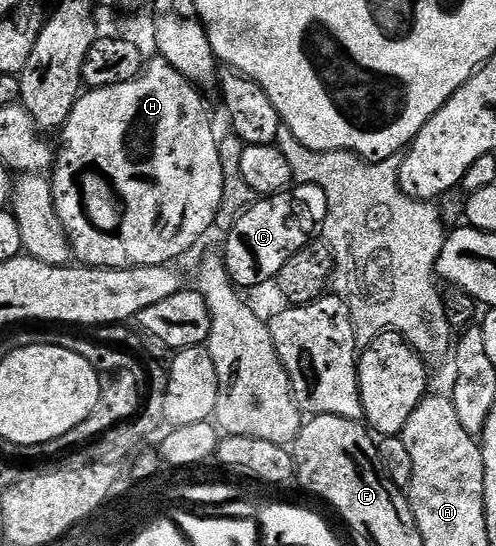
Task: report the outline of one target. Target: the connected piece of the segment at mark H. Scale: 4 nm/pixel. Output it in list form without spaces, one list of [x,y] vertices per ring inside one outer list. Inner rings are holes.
[[[153,56],[145,63],[145,69],[137,78],[123,84],[104,86],[98,90],[86,89],[71,108],[64,126],[59,131],[61,150],[56,151],[51,181],[53,184],[53,203],[59,220],[69,237],[69,247],[73,249],[73,258],[86,266],[102,266],[108,270],[126,270],[132,266],[163,266],[176,263],[180,254],[185,254],[205,233],[214,229],[216,213],[219,212],[220,200],[223,199],[223,169],[219,164],[219,134],[213,131],[209,123],[209,114],[205,111],[205,102],[201,99],[202,91],[189,82],[167,60]]]

